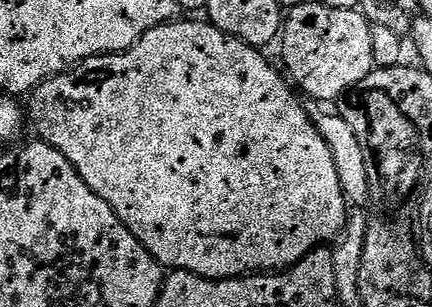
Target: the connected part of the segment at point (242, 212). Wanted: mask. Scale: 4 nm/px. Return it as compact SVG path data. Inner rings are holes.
M177 18L147 30L147 34L143 34L143 38L139 38L139 42L135 42L135 46L127 52L93 56L68 72L44 80L28 97L27 116L31 128L37 131L36 135L59 150L59 154L63 154L63 158L75 166L79 178L83 178L83 182L87 182L87 186L91 186L91 190L95 190L95 194L99 194L99 198L111 206L123 226L135 234L137 241L156 258L158 264L169 270L194 272L209 280L231 280L250 274L277 274L292 268L313 249L336 241L345 230L350 209L343 186L339 186L339 170L335 170L331 146L313 125L312 115L308 111L305 113L304 106L297 101L298 93L291 87L290 81L265 61L265 54L250 44L234 40L204 19Z

